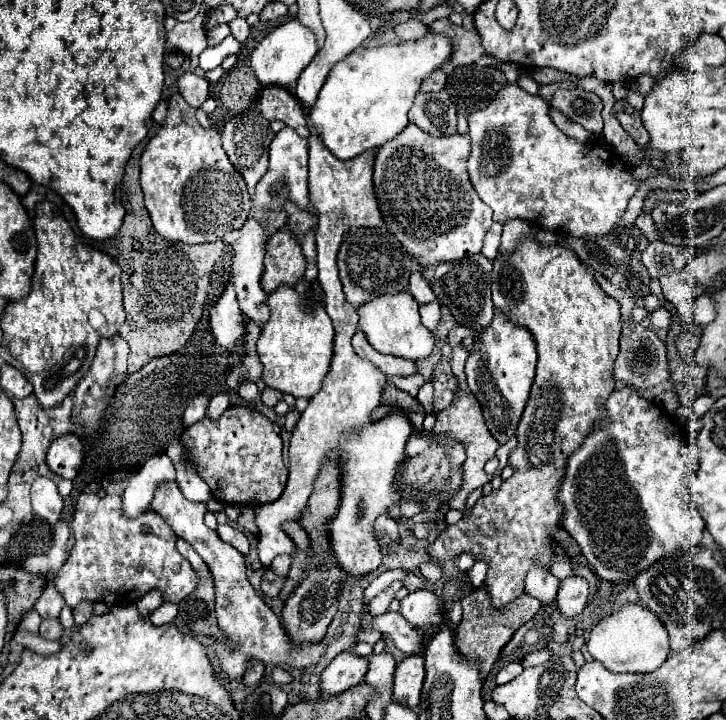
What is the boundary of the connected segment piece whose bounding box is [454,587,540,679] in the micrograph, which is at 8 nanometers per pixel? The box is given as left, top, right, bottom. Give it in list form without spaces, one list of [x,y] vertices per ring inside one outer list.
[[[480,587],[462,599],[462,607],[464,607],[464,617],[454,631],[454,645],[460,655],[464,655],[466,659],[476,659],[480,663],[480,677],[486,679],[486,675],[490,673],[492,665],[500,655],[500,649],[512,639],[518,627],[528,623],[538,613],[540,603],[536,603],[536,599],[532,599],[530,595],[522,595],[520,599],[504,607],[504,611],[496,611],[490,603],[486,589]]]

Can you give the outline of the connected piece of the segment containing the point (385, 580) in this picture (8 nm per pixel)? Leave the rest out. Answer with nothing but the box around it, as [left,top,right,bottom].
[364,571,406,609]

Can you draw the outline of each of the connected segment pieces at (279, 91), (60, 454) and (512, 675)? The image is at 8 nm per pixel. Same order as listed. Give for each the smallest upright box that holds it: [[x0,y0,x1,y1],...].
[[260,87,308,137],[48,433,84,479],[496,663,524,685]]

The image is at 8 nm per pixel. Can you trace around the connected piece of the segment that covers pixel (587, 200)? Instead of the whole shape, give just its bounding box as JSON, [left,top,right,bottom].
[468,85,640,237]

